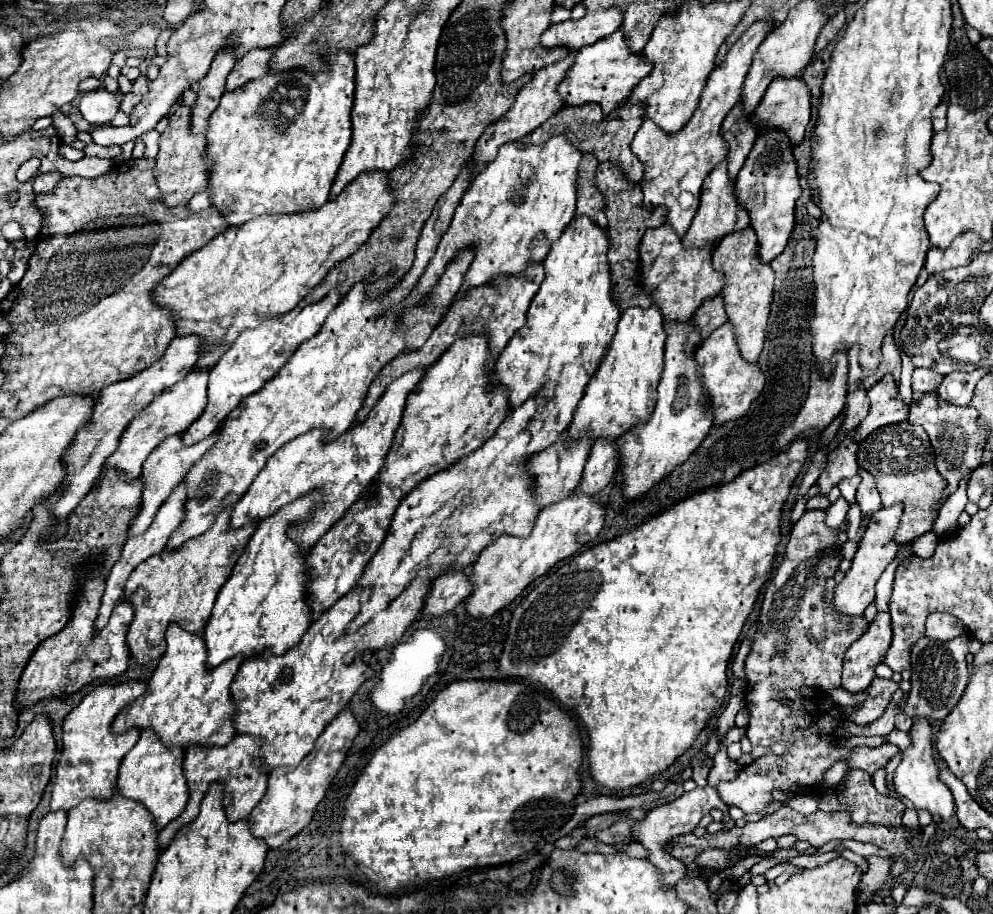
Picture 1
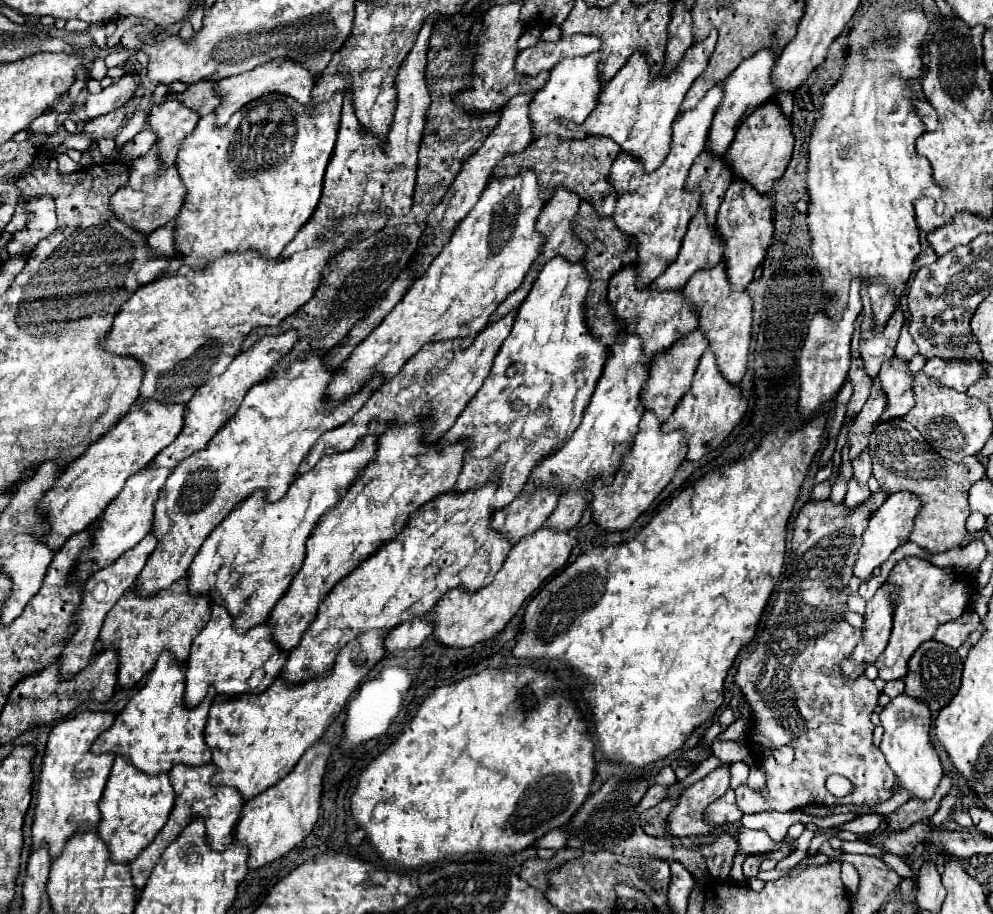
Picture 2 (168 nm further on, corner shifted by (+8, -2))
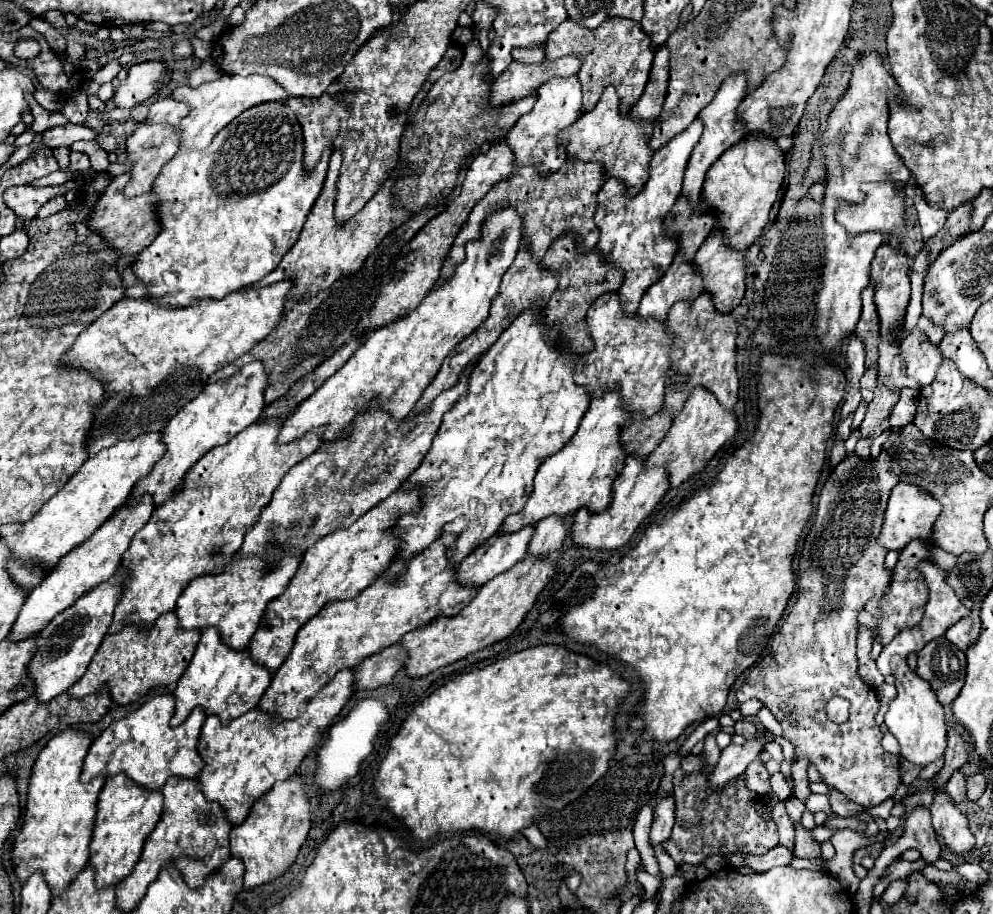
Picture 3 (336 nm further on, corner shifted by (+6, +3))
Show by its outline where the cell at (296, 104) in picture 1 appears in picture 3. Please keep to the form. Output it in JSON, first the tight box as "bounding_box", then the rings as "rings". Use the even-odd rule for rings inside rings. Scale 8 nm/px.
{"bounding_box":[134,101,332,305],"rings":[[[266,101],[260,103],[252,109],[246,109],[244,113],[240,113],[234,121],[230,121],[216,137],[214,141],[208,145],[208,149],[204,151],[194,151],[194,149],[178,149],[178,153],[172,157],[172,161],[168,161],[168,165],[164,165],[160,177],[154,183],[154,191],[156,191],[156,205],[158,205],[158,213],[160,213],[160,223],[162,223],[162,231],[160,235],[136,257],[134,261],[134,273],[138,279],[142,279],[144,283],[150,285],[150,297],[156,301],[164,301],[166,305],[188,305],[192,303],[192,299],[198,297],[212,297],[212,299],[220,299],[240,287],[252,285],[256,281],[260,281],[264,275],[268,275],[272,269],[276,269],[276,265],[280,263],[280,259],[284,257],[284,253],[296,243],[302,225],[306,221],[306,215],[310,213],[314,201],[318,199],[320,191],[322,191],[322,183],[326,177],[326,169],[328,169],[328,161],[332,155],[332,145],[328,145],[328,149],[324,149],[324,157],[316,163],[314,169],[306,169],[304,167],[304,137],[302,137],[302,129],[300,123],[296,119],[296,115],[280,101]]]}

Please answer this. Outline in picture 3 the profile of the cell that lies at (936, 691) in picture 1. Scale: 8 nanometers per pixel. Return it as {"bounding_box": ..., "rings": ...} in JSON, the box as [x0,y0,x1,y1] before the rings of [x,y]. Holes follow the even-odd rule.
{"bounding_box":[916,637,966,711],"rings":[[[946,637],[932,639],[918,653],[916,673],[930,683],[938,701],[948,711],[948,705],[952,705],[964,685],[966,655],[964,651],[956,649],[956,645],[948,643]]]}

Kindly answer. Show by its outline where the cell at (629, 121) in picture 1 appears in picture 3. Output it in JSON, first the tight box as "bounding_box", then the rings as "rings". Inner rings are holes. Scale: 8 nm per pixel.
{"bounding_box":[442,159,604,277],"rings":[[[566,159],[564,165],[550,175],[538,177],[538,173],[530,173],[530,167],[520,167],[516,169],[508,179],[498,181],[484,199],[476,203],[472,209],[468,221],[464,223],[462,231],[458,233],[444,265],[442,265],[442,275],[448,277],[454,271],[454,265],[464,259],[464,245],[466,241],[472,241],[474,237],[480,237],[480,225],[484,223],[486,215],[492,209],[498,207],[508,207],[514,205],[520,215],[524,217],[524,239],[530,241],[530,249],[536,259],[542,259],[550,243],[560,237],[562,233],[574,229],[580,237],[582,243],[580,247],[592,247],[598,243],[598,227],[594,223],[594,213],[596,213],[596,193],[600,191],[600,185],[604,183],[604,165],[600,163],[584,163],[580,159]]]}

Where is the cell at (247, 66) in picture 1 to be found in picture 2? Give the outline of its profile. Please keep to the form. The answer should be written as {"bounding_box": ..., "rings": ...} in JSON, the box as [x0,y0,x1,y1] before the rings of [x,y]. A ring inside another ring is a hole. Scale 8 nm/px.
{"bounding_box":[176,80,220,118],"rings":[[[214,80],[190,84],[184,92],[176,94],[176,98],[178,98],[178,102],[182,106],[196,110],[198,116],[202,118],[202,116],[210,114],[218,106],[218,102],[220,102],[220,98],[218,98],[218,94],[214,90],[214,84],[216,84]]]}

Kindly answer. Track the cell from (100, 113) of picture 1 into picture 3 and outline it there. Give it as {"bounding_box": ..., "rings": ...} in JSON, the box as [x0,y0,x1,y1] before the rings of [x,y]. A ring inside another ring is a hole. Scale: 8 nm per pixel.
{"bounding_box":[112,61,164,109],"rings":[[[144,61],[132,65],[128,77],[120,81],[118,89],[114,91],[112,103],[122,109],[132,109],[134,105],[144,103],[160,87],[162,75],[164,75],[164,65],[160,61]]]}

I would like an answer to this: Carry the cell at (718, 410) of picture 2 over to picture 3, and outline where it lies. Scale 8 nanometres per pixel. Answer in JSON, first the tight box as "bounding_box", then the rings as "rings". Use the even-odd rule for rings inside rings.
{"bounding_box":[646,387,738,487],"rings":[[[694,387],[684,409],[680,411],[680,415],[672,421],[670,431],[666,433],[666,437],[662,439],[662,443],[654,449],[652,455],[646,457],[646,463],[652,465],[666,465],[670,471],[670,483],[672,487],[680,485],[682,481],[686,481],[690,475],[702,471],[706,467],[706,463],[714,457],[714,453],[738,431],[738,419],[734,409],[724,409],[718,399],[700,387]]]}

